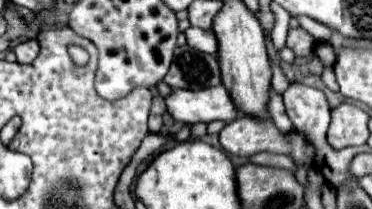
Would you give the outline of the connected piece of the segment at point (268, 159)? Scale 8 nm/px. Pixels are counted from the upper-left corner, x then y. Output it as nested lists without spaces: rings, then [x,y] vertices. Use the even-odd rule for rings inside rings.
[[[256,153],[252,157],[248,157],[250,163],[258,163],[258,165],[272,165],[272,167],[286,167],[290,171],[294,171],[294,163],[292,159],[288,159],[288,155],[276,155],[276,153]]]

